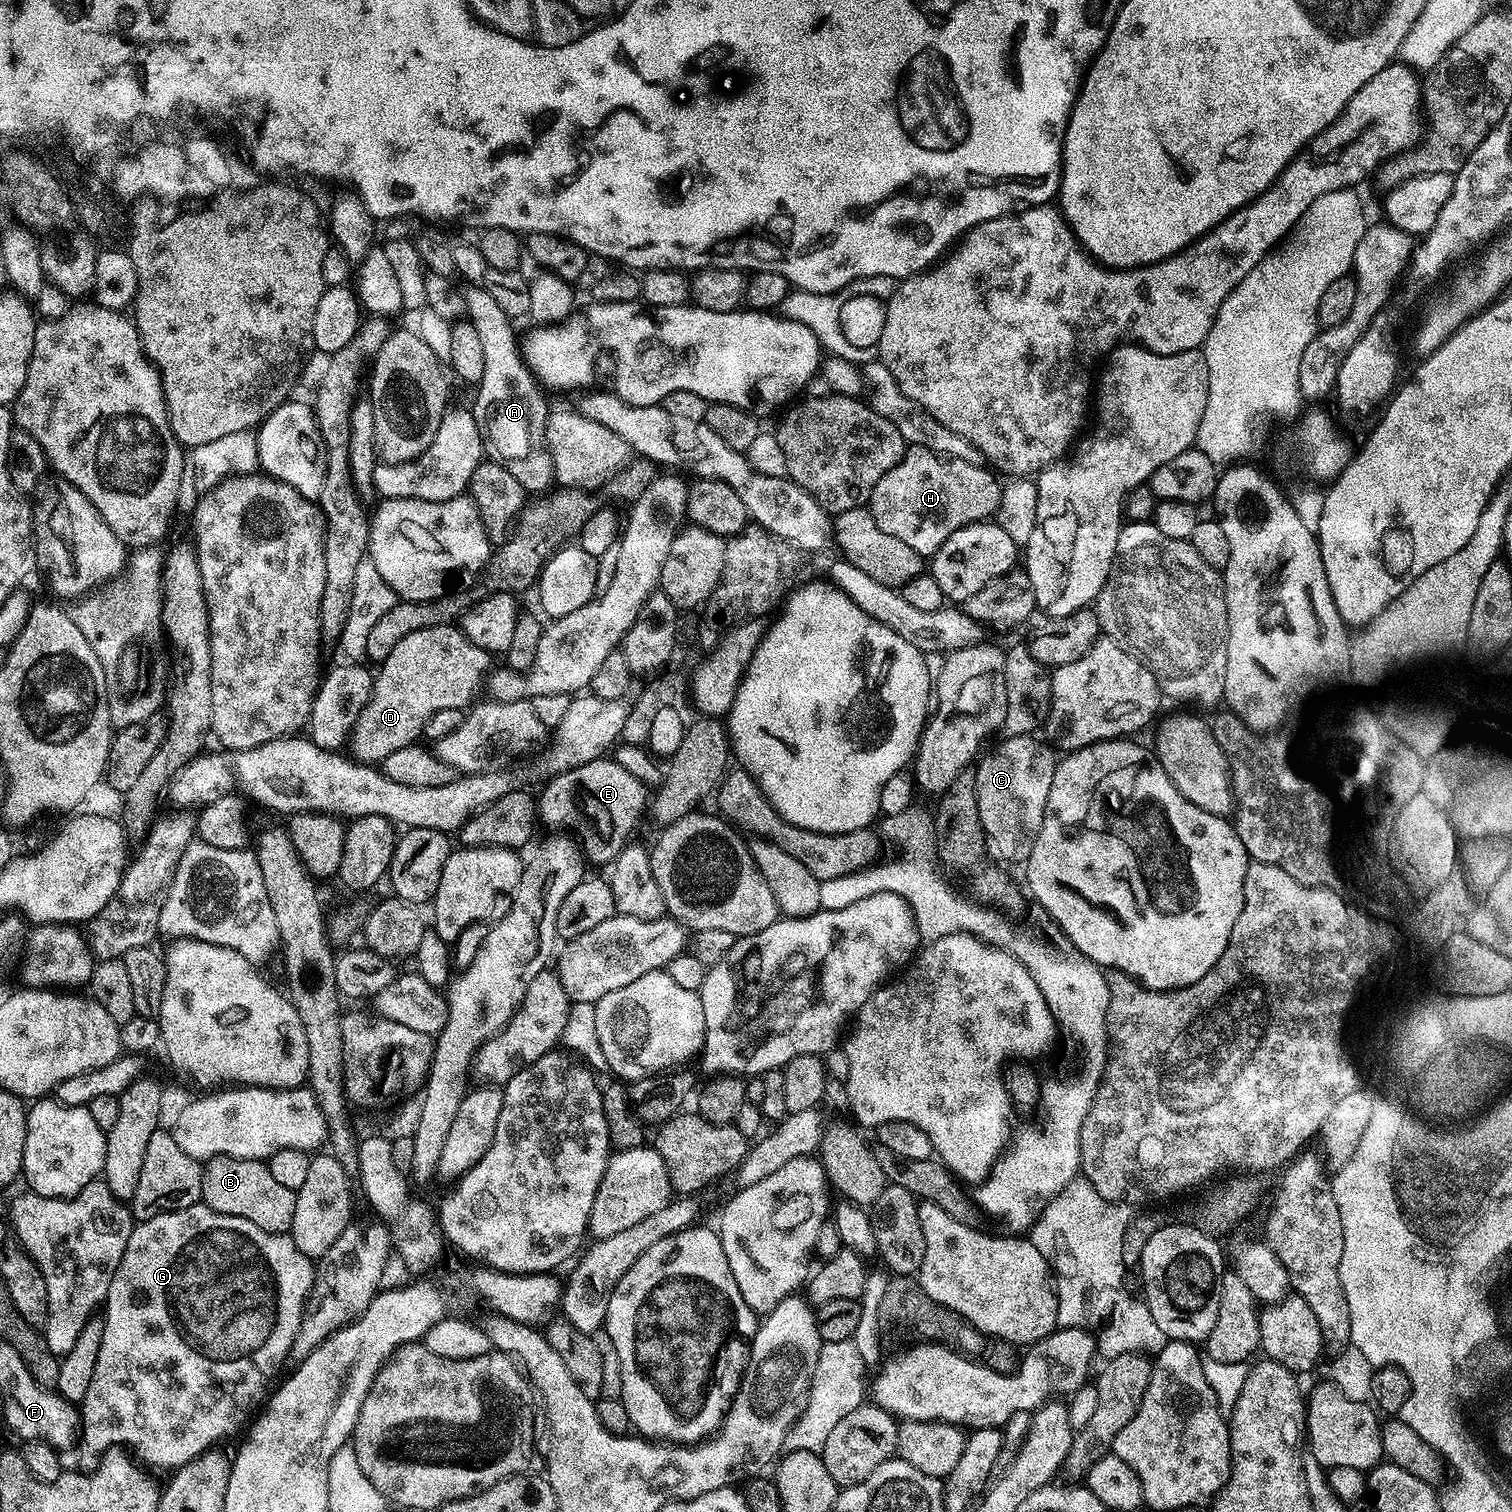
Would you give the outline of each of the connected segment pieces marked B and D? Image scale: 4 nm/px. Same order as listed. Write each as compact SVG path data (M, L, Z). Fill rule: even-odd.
M214 1156L204 1164L202 1200L208 1207L230 1214L234 1218L246 1218L267 1232L291 1233L294 1222L295 1192L286 1190L271 1176L263 1160L247 1160L233 1156Z
M451 623L414 629L406 634L390 650L389 656L379 661L380 673L375 673L372 696L352 727L351 755L359 763L376 766L390 758L394 750L417 743L424 727L439 712L467 709L473 703L472 695L479 690L492 660L489 652L474 646Z

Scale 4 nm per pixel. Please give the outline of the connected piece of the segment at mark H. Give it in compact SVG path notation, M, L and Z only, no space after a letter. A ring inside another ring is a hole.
M914 444L905 447L904 456L898 466L894 466L894 470L886 470L886 474L878 478L878 486L874 486L866 507L884 533L906 542L906 546L918 550L920 556L931 558L938 546L942 546L942 542L946 542L946 538L954 534L954 530L962 530L962 526L967 524L987 521L995 513L1002 487L1001 481L996 479L997 473L983 463L953 460L950 456L939 456L936 452Z

